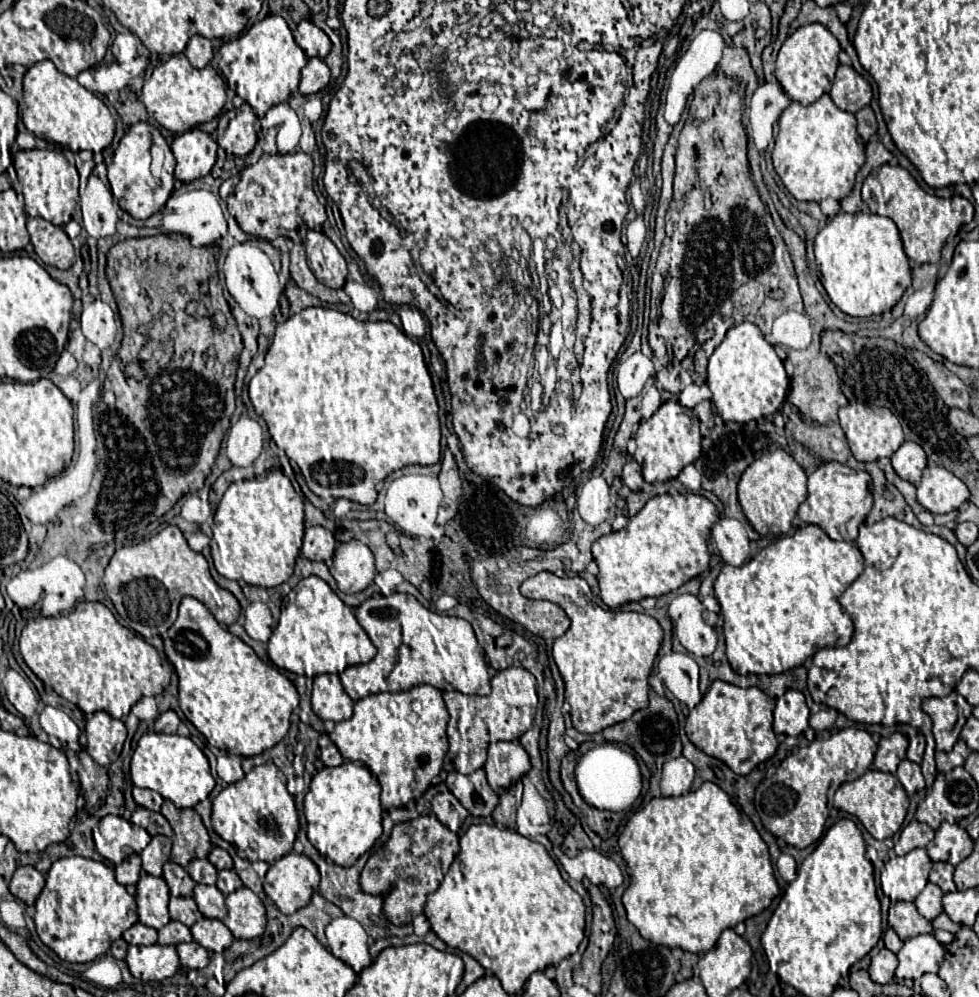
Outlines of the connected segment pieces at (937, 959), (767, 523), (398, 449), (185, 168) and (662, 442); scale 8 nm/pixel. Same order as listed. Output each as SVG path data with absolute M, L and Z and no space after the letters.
M917 935L905 941L903 949L897 953L899 967L895 971L897 979L921 979L925 973L937 973L943 963L943 947L933 935Z
M783 449L755 459L739 481L739 503L751 527L761 535L783 535L791 529L797 507L807 499L807 477L801 465Z
M309 307L303 309L301 313L289 317L285 323L281 323L275 331L275 337L271 341L271 347L265 355L265 365L263 369L257 371L257 375L249 383L249 399L253 403L253 409L257 415L261 415L269 427L271 439L279 449L287 453L291 461L295 461L301 469L301 473L307 479L309 489L331 503L331 499L345 497L349 501L361 503L361 505L373 505L377 499L377 489L375 485L383 481L387 475L393 471L405 467L405 465L435 465L441 455L439 455L439 417L437 417L437 397L433 391L433 381L429 375L429 369L423 359L423 351L419 343L411 341L401 329L397 329L389 321L357 321L351 315L345 315L337 309L325 309L325 307Z
M191 129L177 135L171 143L171 151L177 159L175 179L183 183L209 175L217 159L217 143L201 129Z
M671 399L663 403L651 419L641 421L639 431L635 433L635 441L635 459L641 465L641 473L647 483L675 479L685 465L695 463L701 455L699 419L691 409L685 409L677 399Z

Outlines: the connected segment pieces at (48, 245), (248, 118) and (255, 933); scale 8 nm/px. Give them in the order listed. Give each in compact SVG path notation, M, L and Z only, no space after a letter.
M31 217L27 219L27 231L31 235L35 253L45 265L53 265L57 269L69 269L75 263L75 249L61 227L41 217Z
M243 103L239 109L221 115L217 127L217 143L225 149L227 155L243 157L253 151L259 129L259 119L251 111L251 107Z
M241 887L233 891L225 903L229 913L223 923L229 927L235 939L255 939L265 933L265 907L251 889Z

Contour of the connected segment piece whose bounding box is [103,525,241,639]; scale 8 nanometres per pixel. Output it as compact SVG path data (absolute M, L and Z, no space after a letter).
M175 525L165 527L155 537L141 541L139 545L117 549L105 569L103 583L123 623L145 639L155 635L163 637L167 633L167 629L175 623L177 607L183 597L199 599L223 625L235 623L241 611L237 599L213 581L207 559L189 549L181 529Z

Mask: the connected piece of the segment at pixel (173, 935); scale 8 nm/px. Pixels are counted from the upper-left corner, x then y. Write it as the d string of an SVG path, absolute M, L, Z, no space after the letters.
M169 921L165 927L159 929L159 945L179 945L179 943L189 943L191 941L191 931L179 921Z

